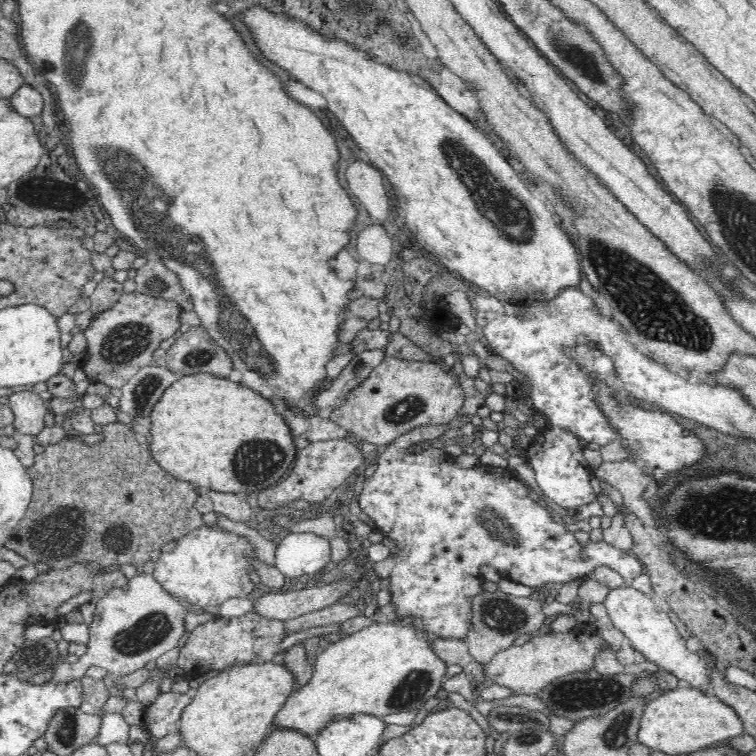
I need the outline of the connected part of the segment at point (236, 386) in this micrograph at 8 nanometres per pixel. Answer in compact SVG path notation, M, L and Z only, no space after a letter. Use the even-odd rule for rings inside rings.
M205 372L180 375L162 390L150 410L148 450L160 468L178 480L205 486L216 492L255 494L272 486L292 468L295 445L290 440L289 428L272 408L268 400L246 385L218 378Z

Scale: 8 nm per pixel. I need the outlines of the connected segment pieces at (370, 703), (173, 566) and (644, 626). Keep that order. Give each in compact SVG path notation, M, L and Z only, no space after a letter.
M397 612L394 620L377 618L360 630L347 634L346 638L329 639L324 650L316 656L310 680L301 688L293 690L286 698L283 708L275 714L275 722L291 724L313 737L314 730L324 722L348 712L373 712L380 716L401 710L421 709L441 697L440 682L444 678L447 663L433 647L434 636L425 630L425 618L418 612Z
M208 526L200 527L180 537L173 552L160 554L160 558L154 561L151 575L166 592L197 606L220 605L235 596L251 599L254 585L246 575L250 565L237 554L245 549L246 555L254 554L247 541L235 533L222 533Z
M623 583L609 588L602 602L612 624L630 640L630 646L649 658L648 663L657 669L669 670L686 684L705 691L709 681L706 661L697 652L688 651L685 640L676 631L665 606L657 598L634 588L630 583Z

